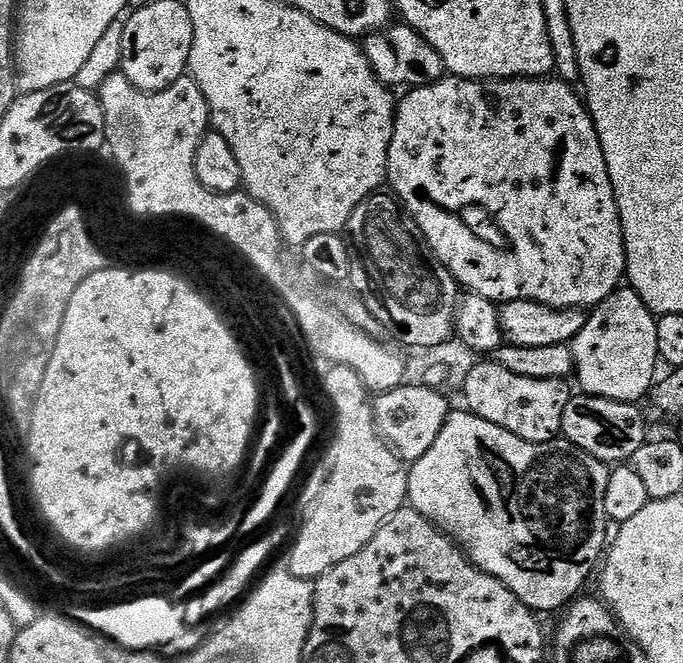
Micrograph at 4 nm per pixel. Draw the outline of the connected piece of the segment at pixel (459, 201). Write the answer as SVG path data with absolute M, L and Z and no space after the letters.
M449 75L447 78L427 84L421 88L413 88L403 93L404 97L399 97L396 105L396 121L394 122L394 134L390 142L388 151L388 174L387 183L392 183L391 191L397 200L404 205L404 211L412 217L412 221L420 227L420 233L424 235L424 240L430 247L432 253L442 261L450 270L450 274L455 278L456 283L467 289L468 292L477 292L482 298L503 302L506 300L529 300L545 304L551 308L578 308L581 310L591 310L596 305L601 304L608 295L621 287L626 276L628 259L624 253L624 231L620 225L620 215L616 205L616 195L614 186L610 182L610 170L606 166L606 158L602 154L602 142L598 142L596 127L589 114L585 101L578 95L577 89L571 83L564 83L559 78L481 78L479 80L462 80L458 76Z

